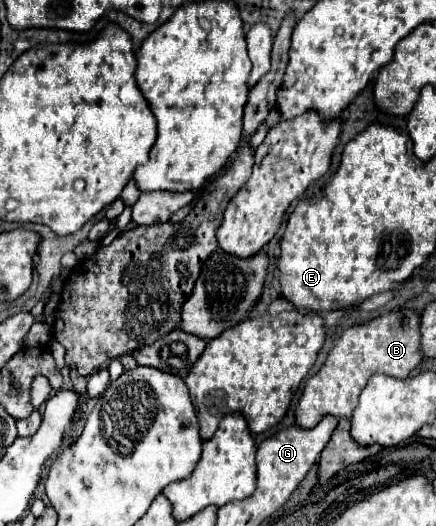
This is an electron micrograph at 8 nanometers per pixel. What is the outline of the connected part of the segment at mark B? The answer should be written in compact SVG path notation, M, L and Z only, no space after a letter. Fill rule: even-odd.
M398 309L384 313L364 325L350 327L342 333L334 349L328 353L322 369L312 375L304 387L300 403L296 407L296 425L312 429L324 415L350 419L360 391L368 379L376 373L406 379L414 367L420 365L420 317L414 311Z

